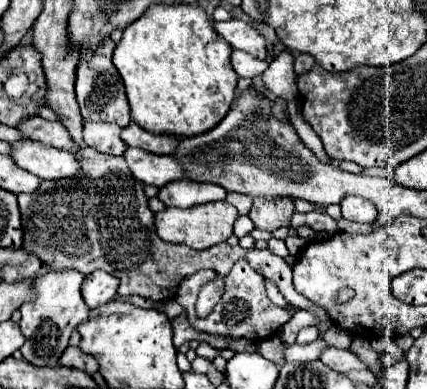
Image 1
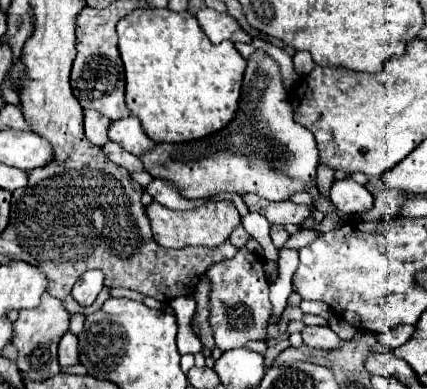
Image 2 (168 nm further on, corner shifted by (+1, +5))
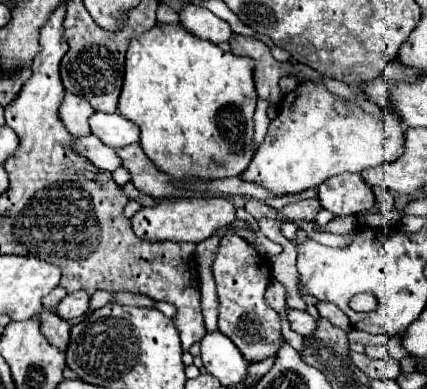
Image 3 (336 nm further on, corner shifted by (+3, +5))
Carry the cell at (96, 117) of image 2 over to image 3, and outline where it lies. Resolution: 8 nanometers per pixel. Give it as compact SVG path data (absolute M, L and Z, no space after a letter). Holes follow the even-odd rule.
M66 92L66 98L62 102L62 122L64 126L70 130L72 136L76 138L82 138L82 136L88 136L92 134L90 132L90 126L88 126L88 120L90 116L94 114L96 110L90 106L90 102L86 102L84 98L80 96L74 96L70 92Z

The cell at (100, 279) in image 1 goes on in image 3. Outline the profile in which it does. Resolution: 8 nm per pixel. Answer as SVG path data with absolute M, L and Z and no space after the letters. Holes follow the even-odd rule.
M76 290L72 294L68 294L60 304L58 304L58 316L64 320L72 320L78 318L82 314L86 314L90 308L90 296L86 290Z

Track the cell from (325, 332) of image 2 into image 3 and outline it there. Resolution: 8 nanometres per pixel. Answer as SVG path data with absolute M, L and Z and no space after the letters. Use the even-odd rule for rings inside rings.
M286 308L286 314L288 314L288 320L290 320L290 328L294 332L302 334L304 338L314 334L316 322L314 322L314 318L308 312L298 312L298 310L292 310L292 308Z

